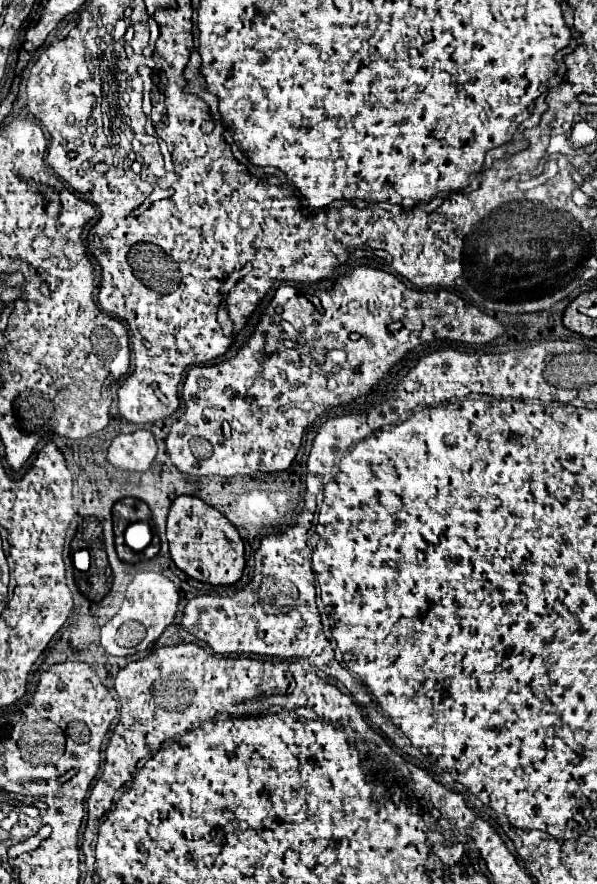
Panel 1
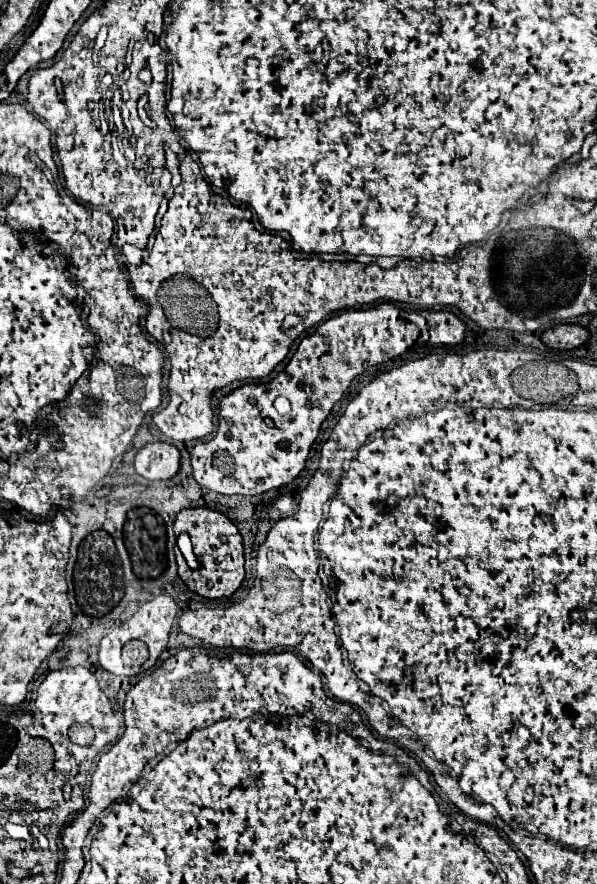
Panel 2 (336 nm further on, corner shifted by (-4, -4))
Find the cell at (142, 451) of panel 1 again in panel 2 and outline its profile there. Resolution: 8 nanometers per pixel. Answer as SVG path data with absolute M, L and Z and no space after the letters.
M153 441L135 455L135 471L149 481L171 479L179 469L179 449L167 441Z

